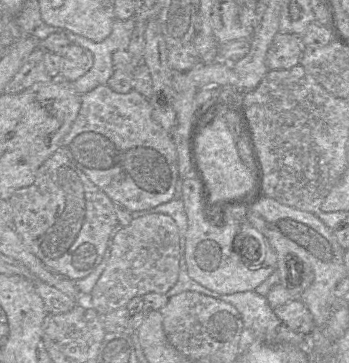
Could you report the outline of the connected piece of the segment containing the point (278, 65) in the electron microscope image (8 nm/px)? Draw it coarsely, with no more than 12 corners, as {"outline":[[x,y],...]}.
{"outline":[[278,32],[267,51],[269,70],[295,67],[301,36]]}

